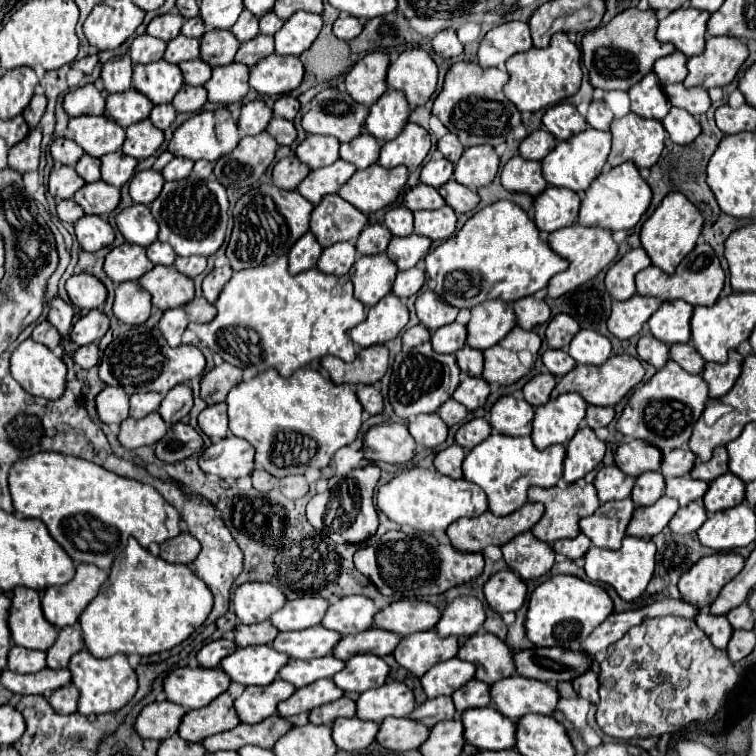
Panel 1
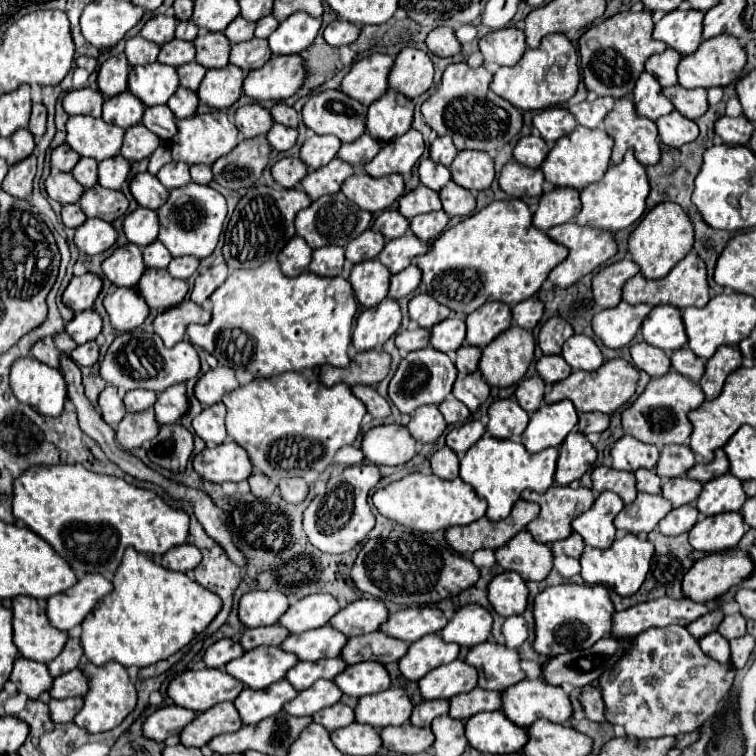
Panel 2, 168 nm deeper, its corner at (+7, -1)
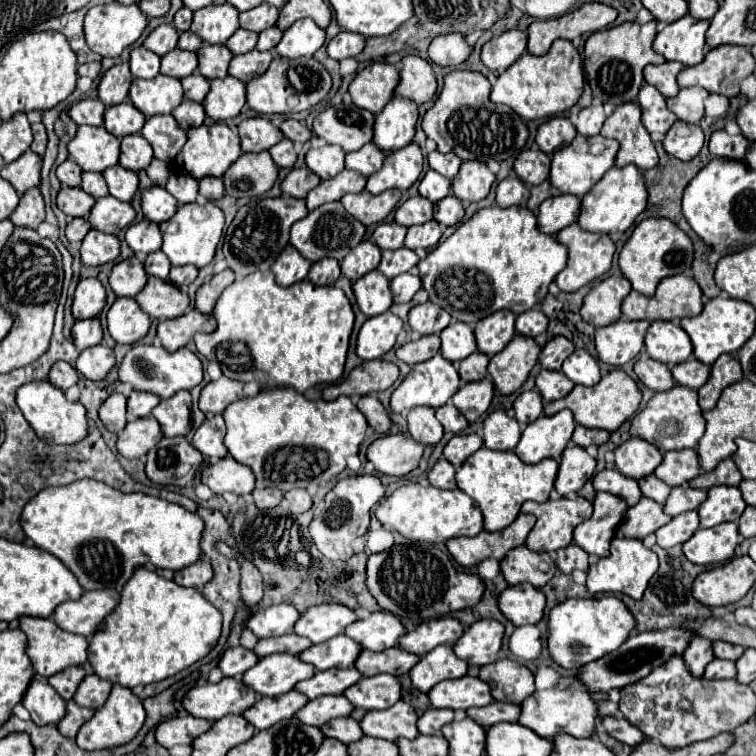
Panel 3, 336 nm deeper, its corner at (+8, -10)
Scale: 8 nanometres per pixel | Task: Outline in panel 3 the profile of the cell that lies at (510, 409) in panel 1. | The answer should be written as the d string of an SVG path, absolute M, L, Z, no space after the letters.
M494 411L484 421L484 445L488 449L512 451L520 441L520 425L504 411Z

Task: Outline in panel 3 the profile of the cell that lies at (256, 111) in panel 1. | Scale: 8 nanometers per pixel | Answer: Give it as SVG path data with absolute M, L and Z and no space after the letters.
M264 117L244 119L238 125L238 135L242 141L242 151L252 151L252 153L266 151L268 147L272 147L280 139L284 139L282 131Z

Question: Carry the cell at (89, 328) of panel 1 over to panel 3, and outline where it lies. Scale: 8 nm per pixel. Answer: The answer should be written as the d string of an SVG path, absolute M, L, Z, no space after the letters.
M98 319L88 321L76 321L72 327L72 339L78 351L84 351L92 345L98 345L102 341L102 327Z

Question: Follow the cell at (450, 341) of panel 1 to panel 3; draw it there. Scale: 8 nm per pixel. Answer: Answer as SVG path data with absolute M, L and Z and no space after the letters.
M452 323L448 325L442 333L440 333L442 345L440 345L440 353L444 359L448 361L462 361L466 359L470 353L476 351L476 341L474 341L474 333L472 327L466 323Z

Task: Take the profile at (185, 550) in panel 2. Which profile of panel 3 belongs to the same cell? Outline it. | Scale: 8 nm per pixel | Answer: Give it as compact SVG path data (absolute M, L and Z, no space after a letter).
M202 559L198 563L192 563L190 567L184 567L174 573L174 581L178 585L194 587L194 589L202 589L204 583L208 583L210 579L212 579L212 567L208 561L202 561Z

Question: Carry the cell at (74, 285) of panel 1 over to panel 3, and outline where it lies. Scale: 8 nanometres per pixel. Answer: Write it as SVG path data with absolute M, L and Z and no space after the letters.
M90 277L90 279L82 279L76 287L74 293L74 301L72 301L72 313L74 319L92 319L98 317L100 311L104 309L106 303L106 291L104 285Z

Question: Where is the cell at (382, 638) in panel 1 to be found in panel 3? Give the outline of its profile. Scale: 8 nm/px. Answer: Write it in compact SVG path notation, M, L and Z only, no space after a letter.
M398 647L392 649L384 649L380 653L374 651L362 651L354 663L354 667L364 675L378 675L378 673L390 673L390 675L404 675L408 673L416 663L418 663L418 655L414 653L406 653Z

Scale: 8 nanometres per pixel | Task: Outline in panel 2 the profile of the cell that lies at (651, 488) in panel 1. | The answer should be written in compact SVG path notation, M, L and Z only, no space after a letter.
M639 468L635 472L637 476L637 490L647 492L647 494L661 494L661 478L647 468Z

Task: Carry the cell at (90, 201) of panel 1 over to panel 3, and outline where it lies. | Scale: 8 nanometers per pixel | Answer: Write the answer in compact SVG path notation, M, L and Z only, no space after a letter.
M106 195L94 203L88 221L92 229L98 229L102 233L118 233L120 229L128 227L134 217L136 213L130 203L124 203L112 195Z

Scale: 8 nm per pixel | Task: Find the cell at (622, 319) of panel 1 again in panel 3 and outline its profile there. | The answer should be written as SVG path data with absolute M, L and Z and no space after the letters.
M618 319L612 325L596 329L596 351L600 361L608 365L624 365L632 361L644 347L644 335L650 321Z

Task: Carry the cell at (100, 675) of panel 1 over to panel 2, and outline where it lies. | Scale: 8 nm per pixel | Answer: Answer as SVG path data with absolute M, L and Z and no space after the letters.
M107 662L101 668L87 664L83 668L83 672L89 676L89 694L85 696L85 706L75 716L75 724L91 734L113 730L115 726L119 726L125 720L127 714L131 714L135 710L135 704L137 704L137 690L133 686L133 682L129 680L127 670L117 662Z

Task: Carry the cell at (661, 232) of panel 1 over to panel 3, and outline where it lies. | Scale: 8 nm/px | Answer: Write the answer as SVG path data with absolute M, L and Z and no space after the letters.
M650 217L650 219L644 219L636 225L630 239L626 241L626 245L620 251L618 263L620 263L620 269L622 269L624 277L630 279L632 287L642 295L652 297L658 283L664 277L682 273L686 267L692 265L692 259L694 259L694 255L692 255L690 237L676 223L672 223L670 219Z

